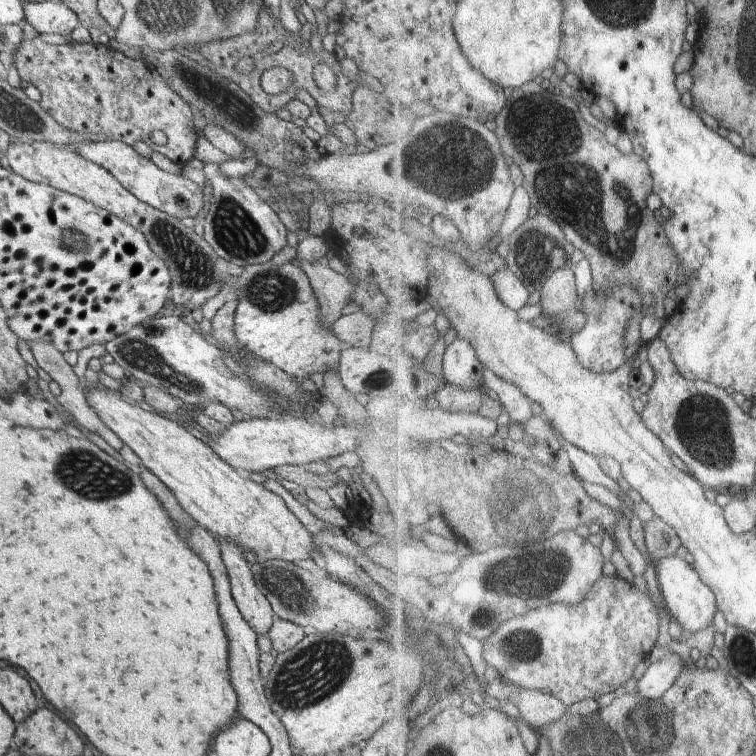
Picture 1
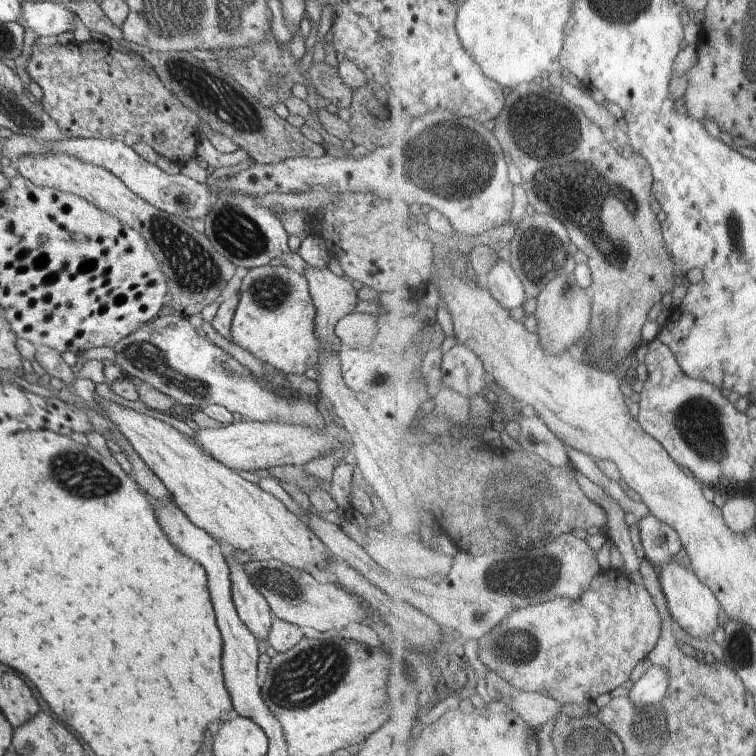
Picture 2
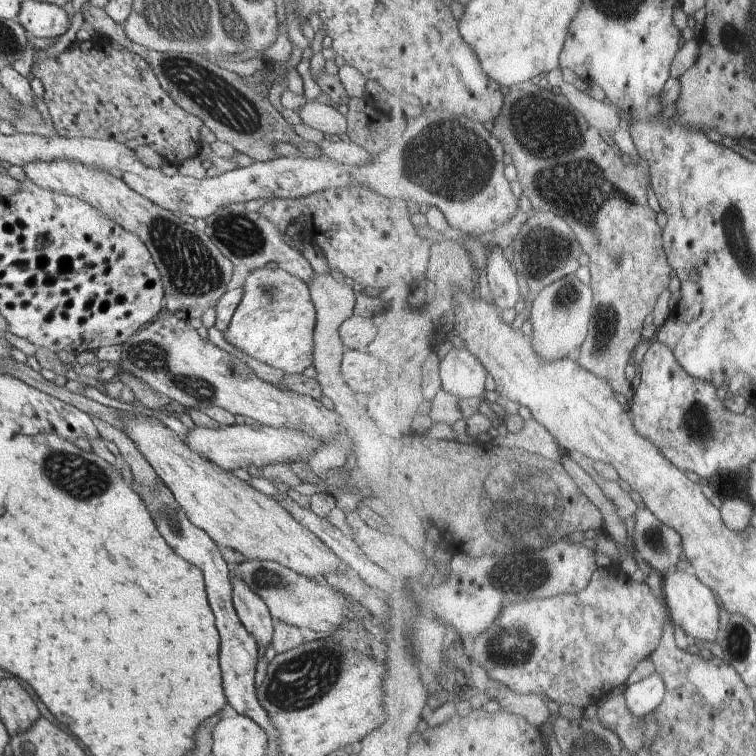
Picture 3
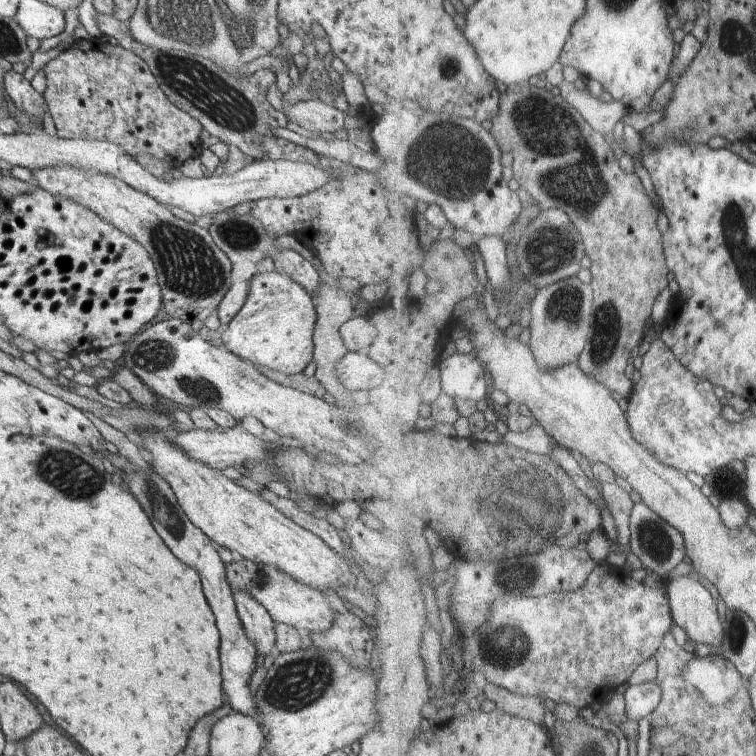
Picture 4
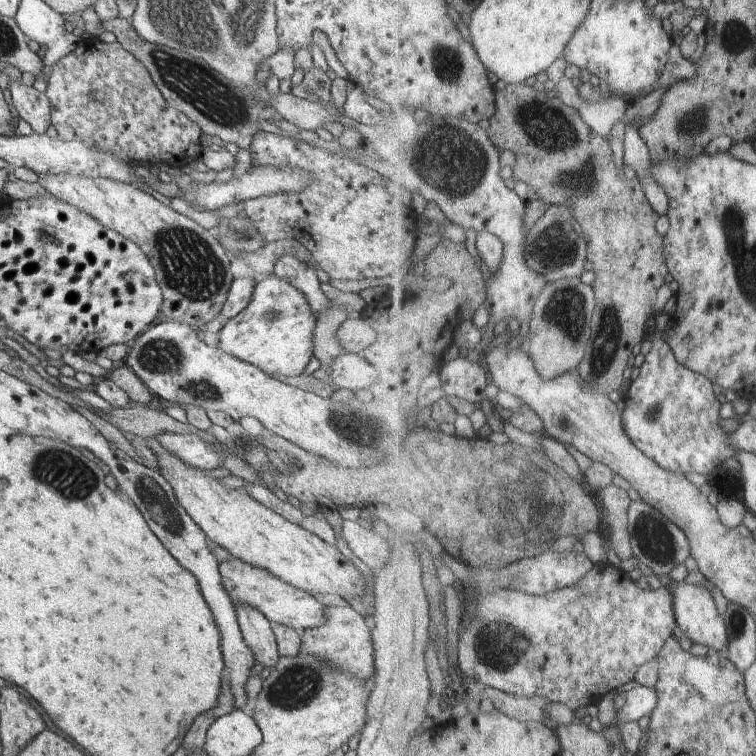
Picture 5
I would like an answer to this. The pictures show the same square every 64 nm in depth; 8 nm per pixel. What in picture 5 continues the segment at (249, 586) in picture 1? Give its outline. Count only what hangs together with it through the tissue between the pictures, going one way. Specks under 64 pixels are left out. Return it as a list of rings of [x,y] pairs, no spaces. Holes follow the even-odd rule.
[[[237,604],[236,607],[238,626],[244,644],[252,650],[255,662],[264,668],[274,668],[281,656],[271,622],[260,610],[252,606]]]

